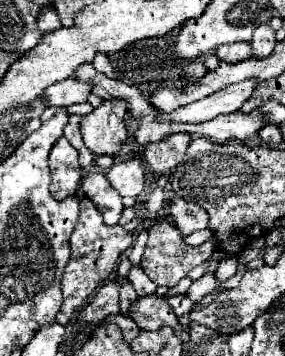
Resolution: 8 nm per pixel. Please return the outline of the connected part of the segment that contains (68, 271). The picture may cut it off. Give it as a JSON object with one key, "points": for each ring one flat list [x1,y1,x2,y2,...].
{"points":[[88,197,80,199,80,219,76,223,76,231,70,237,70,261,64,269,62,277,62,293,64,303,60,313,56,315,56,321,64,327,70,327,76,323,80,309,86,307,90,297,96,293,96,289,102,285,102,281,108,279,108,275,114,271,118,257,132,247,132,233,125,231,120,225,108,226,103,222,103,217,98,207]]}

